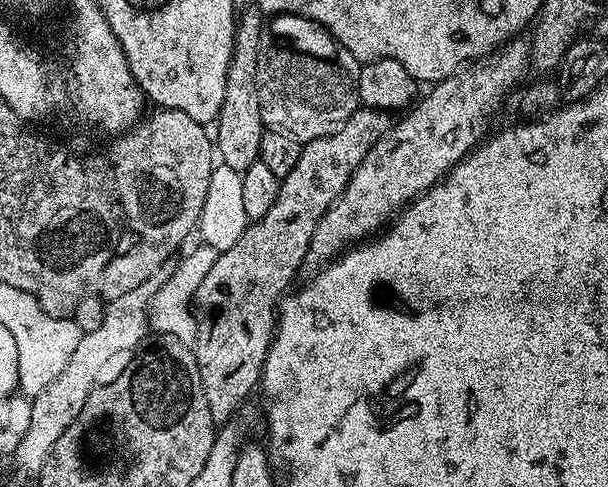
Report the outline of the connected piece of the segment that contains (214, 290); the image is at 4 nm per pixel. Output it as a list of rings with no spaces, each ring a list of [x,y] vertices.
[[[362,106],[332,134],[305,141],[302,144],[300,159],[296,161],[296,170],[281,177],[272,210],[268,210],[264,218],[247,223],[241,238],[228,250],[218,253],[216,262],[212,262],[212,270],[208,270],[204,282],[200,282],[200,290],[196,290],[194,299],[197,315],[201,319],[198,320],[198,333],[192,351],[196,366],[200,370],[204,394],[208,398],[208,410],[212,410],[215,425],[225,425],[233,417],[230,415],[245,402],[246,395],[253,388],[255,391],[259,387],[262,367],[276,328],[276,309],[287,295],[288,289],[295,283],[294,275],[301,270],[302,263],[307,263],[312,234],[316,234],[320,218],[330,209],[332,202],[340,198],[350,175],[361,166],[363,158],[374,149],[374,145],[391,127],[392,120],[387,113]]]

